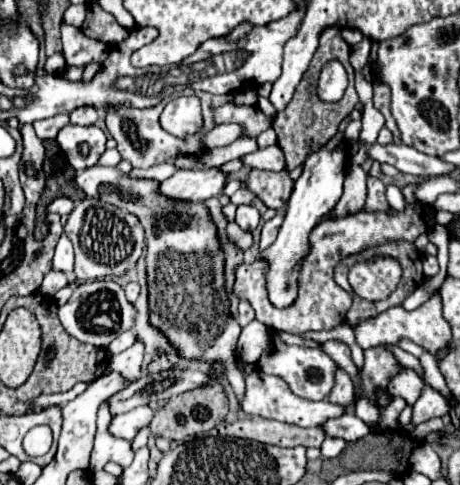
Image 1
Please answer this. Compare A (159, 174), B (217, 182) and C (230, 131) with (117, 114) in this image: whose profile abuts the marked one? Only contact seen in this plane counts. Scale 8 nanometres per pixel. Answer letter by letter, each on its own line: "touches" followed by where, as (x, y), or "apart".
A: touches (157, 164)
B: touches (186, 169)
C: touches (202, 142)

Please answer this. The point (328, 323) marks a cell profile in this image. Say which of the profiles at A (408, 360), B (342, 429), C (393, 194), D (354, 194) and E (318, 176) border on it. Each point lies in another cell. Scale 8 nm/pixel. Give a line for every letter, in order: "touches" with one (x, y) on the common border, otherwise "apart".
A: apart
B: apart
C: touches (404, 202)
D: touches (345, 214)
E: touches (298, 272)

